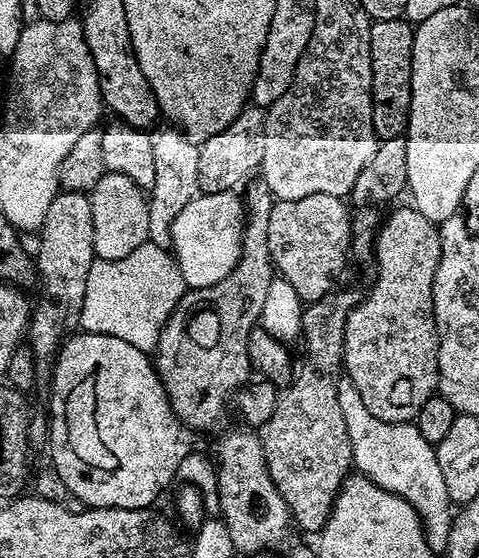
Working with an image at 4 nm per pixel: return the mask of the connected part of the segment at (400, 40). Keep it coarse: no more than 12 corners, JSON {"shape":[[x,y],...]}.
{"shape":[[371,22],[371,117],[381,141],[409,130],[413,29]]}

